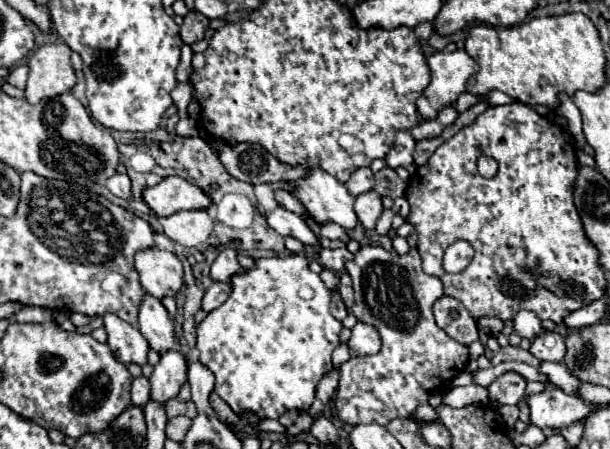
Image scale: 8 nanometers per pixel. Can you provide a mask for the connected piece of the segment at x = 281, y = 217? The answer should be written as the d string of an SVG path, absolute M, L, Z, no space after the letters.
M282 206L274 208L272 212L266 212L266 222L270 228L274 228L280 236L294 236L296 240L300 240L302 244L318 244L318 238L314 236L314 232L306 226L306 222L294 214L284 210Z

